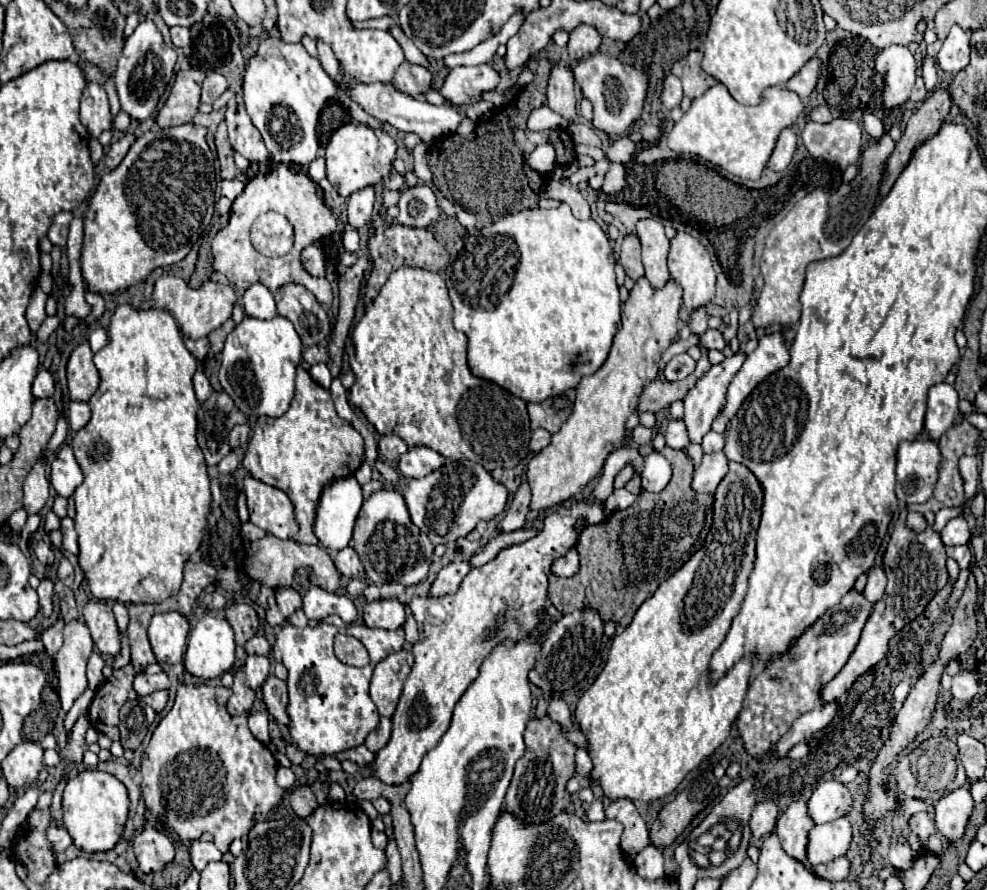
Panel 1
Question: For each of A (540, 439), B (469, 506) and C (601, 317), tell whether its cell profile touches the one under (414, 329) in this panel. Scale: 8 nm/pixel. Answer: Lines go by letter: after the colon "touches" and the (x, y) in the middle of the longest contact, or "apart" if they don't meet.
A: touches (529, 442)
B: touches (469, 460)
C: touches (467, 348)

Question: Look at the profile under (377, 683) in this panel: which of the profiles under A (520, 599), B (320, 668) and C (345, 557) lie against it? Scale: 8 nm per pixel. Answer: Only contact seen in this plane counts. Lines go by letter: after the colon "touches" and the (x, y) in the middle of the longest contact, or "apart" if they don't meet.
A: touches (404, 681)
B: touches (371, 676)
C: apart

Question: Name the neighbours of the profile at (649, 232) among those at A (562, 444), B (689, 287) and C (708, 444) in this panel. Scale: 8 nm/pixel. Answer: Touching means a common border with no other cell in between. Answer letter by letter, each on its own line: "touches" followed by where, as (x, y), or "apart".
A: touches (652, 285)
B: touches (666, 260)
C: apart

